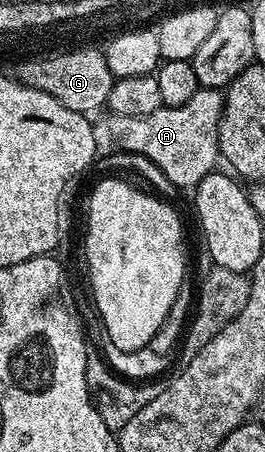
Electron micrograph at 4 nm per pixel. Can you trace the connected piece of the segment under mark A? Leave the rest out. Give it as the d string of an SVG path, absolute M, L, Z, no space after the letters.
M199 88L184 107L175 109L160 108L152 111L152 115L143 117L111 116L110 137L123 153L144 155L168 175L175 190L193 190L199 183L215 172L219 164L218 128L222 118L223 94L216 89Z

